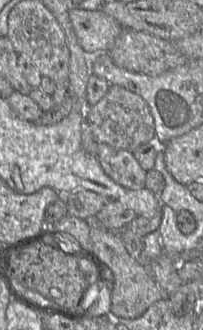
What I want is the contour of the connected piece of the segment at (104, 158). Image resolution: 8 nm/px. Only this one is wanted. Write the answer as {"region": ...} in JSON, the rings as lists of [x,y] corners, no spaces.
{"region":[[[98,143],[97,158],[104,172],[117,184],[132,190],[145,188],[147,171],[131,152]]]}

